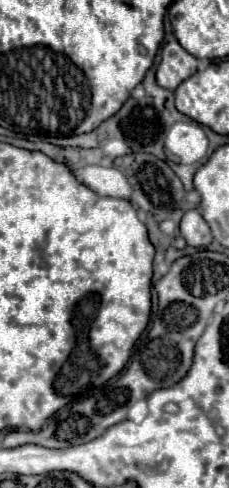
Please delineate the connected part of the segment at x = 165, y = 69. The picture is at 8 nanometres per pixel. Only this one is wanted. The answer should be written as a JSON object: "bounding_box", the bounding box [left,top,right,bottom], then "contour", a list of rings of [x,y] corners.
{"bounding_box":[157,40,199,90],"contour":[[[169,40],[161,48],[161,62],[157,66],[157,84],[175,90],[185,78],[199,70],[199,60],[189,54],[177,40]]]}

